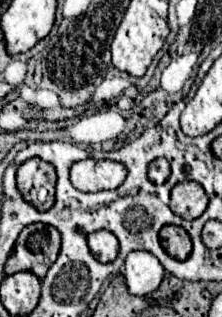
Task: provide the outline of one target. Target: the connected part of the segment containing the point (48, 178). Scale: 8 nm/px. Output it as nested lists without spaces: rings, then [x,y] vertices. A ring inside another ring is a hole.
[[[30,158],[18,166],[16,172],[18,192],[26,202],[30,202],[36,210],[50,210],[54,206],[54,186],[56,186],[56,170],[52,164],[42,162],[40,158]]]

